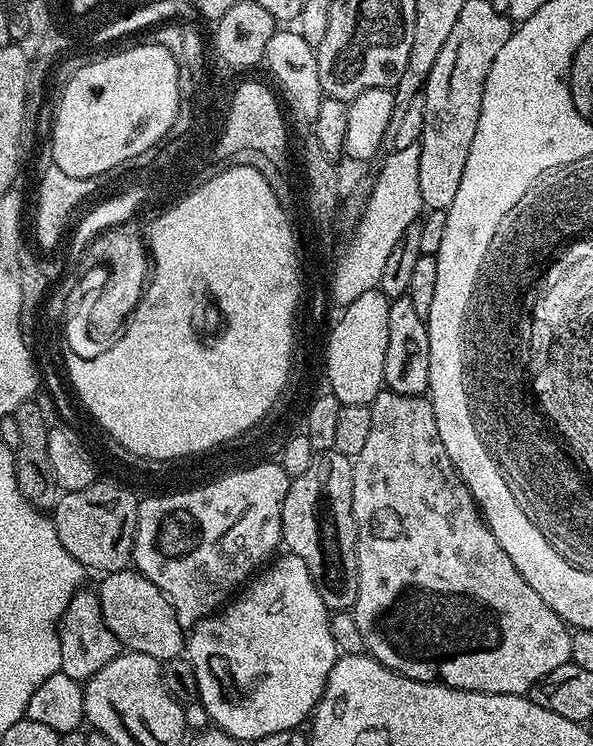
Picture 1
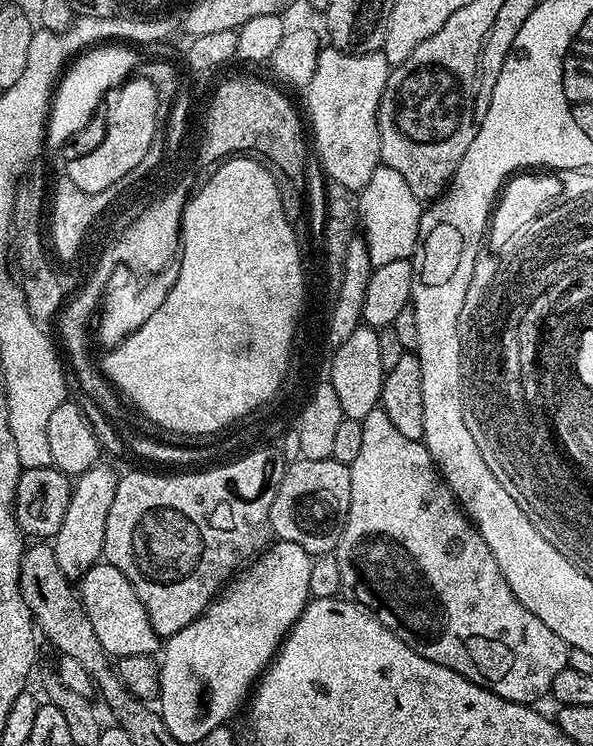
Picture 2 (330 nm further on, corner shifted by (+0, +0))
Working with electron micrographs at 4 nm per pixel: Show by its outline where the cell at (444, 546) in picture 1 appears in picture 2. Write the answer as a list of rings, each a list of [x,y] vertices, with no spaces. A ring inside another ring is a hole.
[[[379,406],[370,410],[370,414],[366,414],[366,418],[360,421],[360,425],[362,426],[362,447],[359,450],[358,458],[354,458],[354,462],[350,465],[350,510],[340,540],[334,549],[338,558],[338,567],[342,573],[343,591],[355,603],[375,614],[378,622],[382,622],[382,626],[386,626],[386,630],[398,634],[398,638],[402,638],[402,642],[406,642],[406,646],[413,648],[422,658],[430,658],[430,662],[438,662],[438,666],[446,666],[458,674],[462,674],[462,678],[466,678],[510,702],[535,705],[537,703],[535,700],[540,700],[543,696],[547,697],[551,693],[554,674],[558,674],[568,667],[568,643],[562,638],[558,638],[558,634],[554,634],[554,630],[550,630],[550,626],[546,626],[546,622],[542,622],[534,614],[530,614],[530,610],[526,610],[526,606],[522,606],[522,602],[518,602],[518,598],[514,594],[514,590],[510,590],[494,554],[490,554],[490,546],[486,546],[476,525],[464,515],[460,505],[456,503],[456,498],[448,489],[448,485],[445,484],[444,477],[436,471],[436,466],[432,463],[432,456],[428,453],[424,441],[405,438],[395,428],[394,422],[390,422],[390,418],[386,418],[383,408]]]

